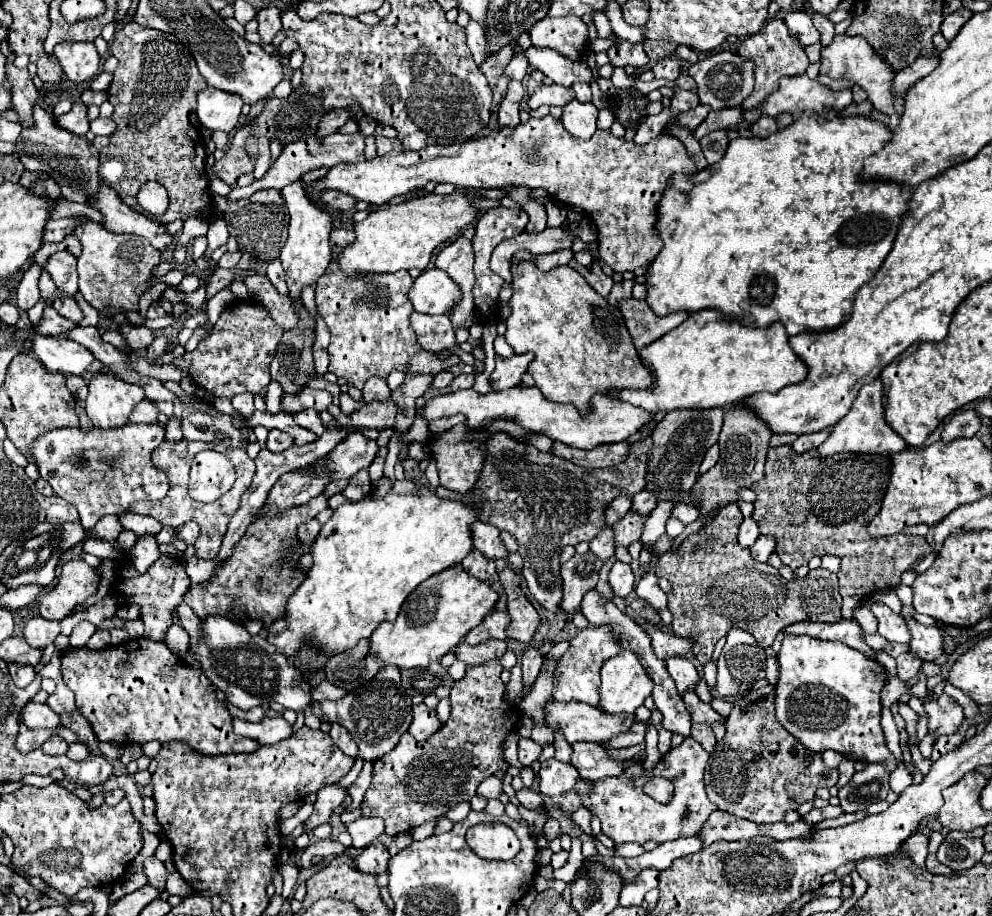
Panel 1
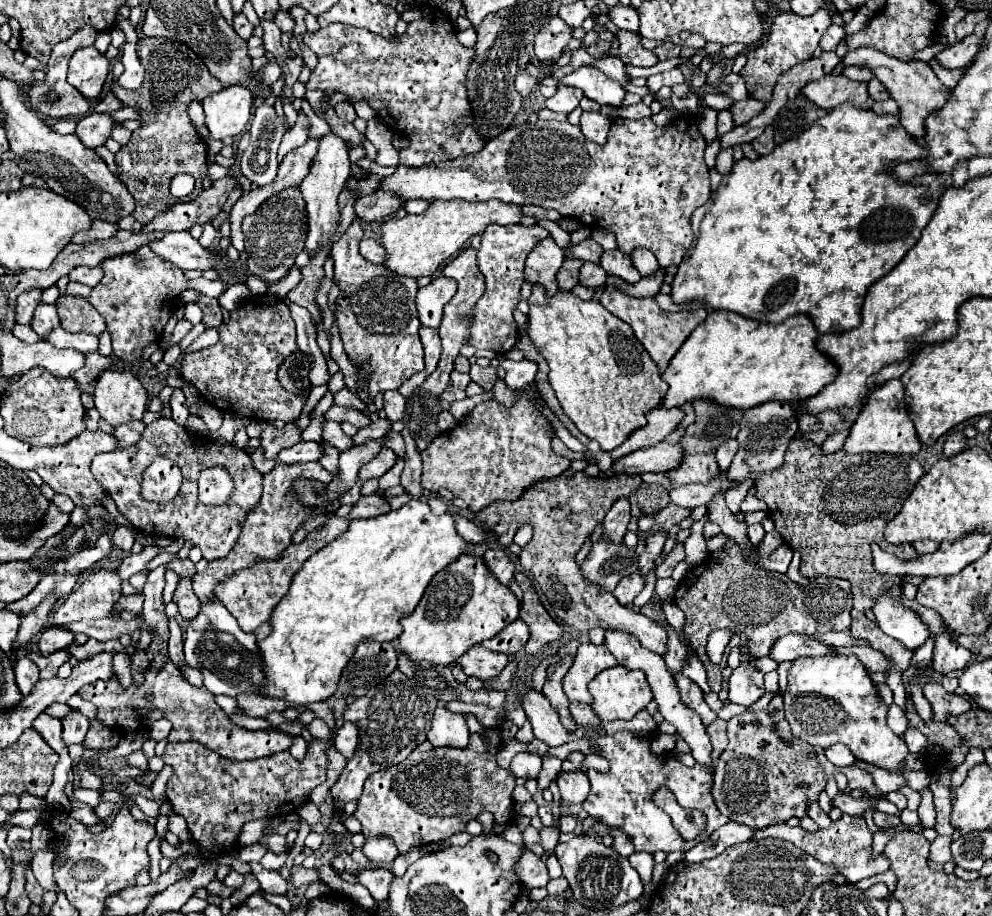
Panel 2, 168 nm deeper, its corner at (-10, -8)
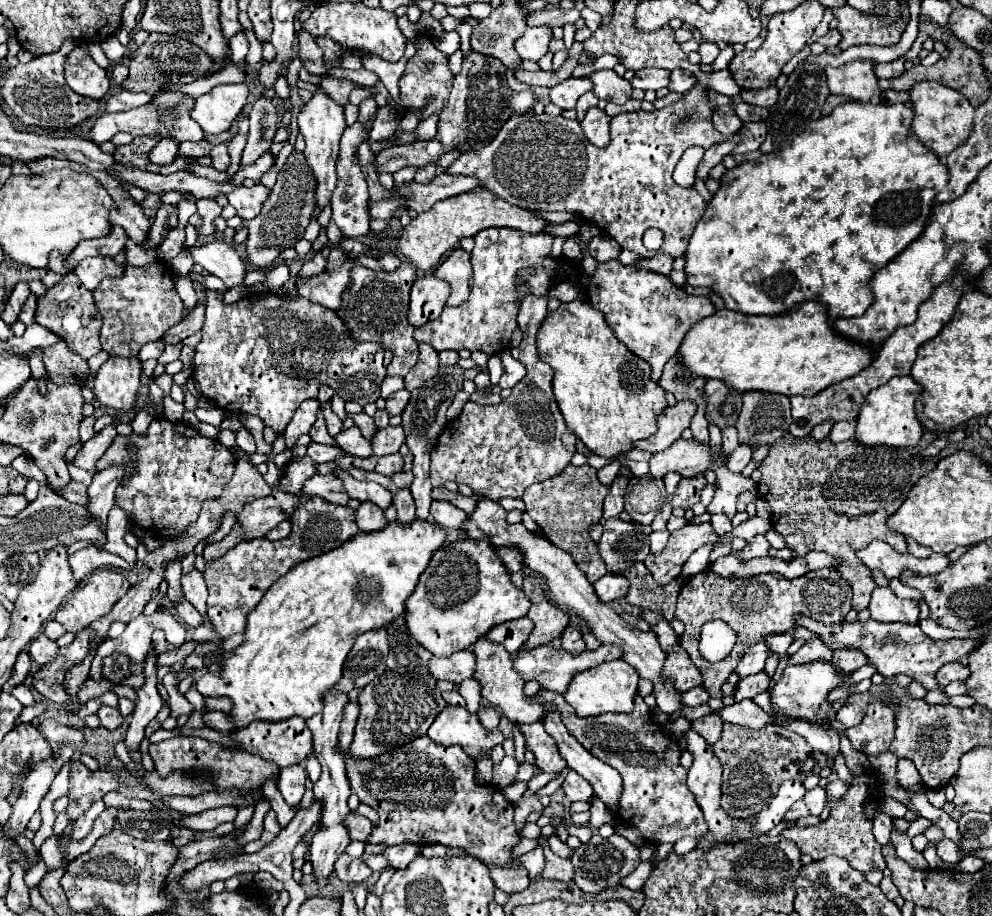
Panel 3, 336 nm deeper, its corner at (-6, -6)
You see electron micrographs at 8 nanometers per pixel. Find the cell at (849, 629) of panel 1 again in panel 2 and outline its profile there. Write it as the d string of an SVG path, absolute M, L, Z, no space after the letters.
M784 635L782 639L778 639L770 651L770 657L776 663L782 661L794 661L802 655L808 657L816 657L816 655L832 655L834 647L828 643L818 641L814 635Z

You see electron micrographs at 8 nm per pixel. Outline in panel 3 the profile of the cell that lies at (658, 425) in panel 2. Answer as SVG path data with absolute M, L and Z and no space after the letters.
M678 401L674 406L666 407L664 415L658 419L658 431L648 437L646 441L636 441L634 445L638 449L658 453L668 449L676 439L680 439L682 431L690 427L690 421L696 413L696 403L694 401Z

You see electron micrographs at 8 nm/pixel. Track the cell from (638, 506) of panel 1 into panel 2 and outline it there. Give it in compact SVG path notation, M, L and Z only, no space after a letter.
M720 473L716 483L708 483L708 485L682 485L682 487L672 489L670 491L670 503L676 503L676 505L686 507L686 509L694 509L698 505L706 505L708 499L712 499L718 489L720 491L728 489L726 473Z

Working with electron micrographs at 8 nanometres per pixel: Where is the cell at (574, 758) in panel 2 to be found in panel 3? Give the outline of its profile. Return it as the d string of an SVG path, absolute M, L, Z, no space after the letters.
M542 722L532 725L518 725L526 739L526 749L530 749L535 757L535 763L540 771L560 773L566 767L566 761L560 757L556 741L544 731Z

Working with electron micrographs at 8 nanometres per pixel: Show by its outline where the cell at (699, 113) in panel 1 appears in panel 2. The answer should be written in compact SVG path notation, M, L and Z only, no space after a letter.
M728 109L718 111L718 135L724 135L726 131L730 131L734 127L732 123L732 113Z

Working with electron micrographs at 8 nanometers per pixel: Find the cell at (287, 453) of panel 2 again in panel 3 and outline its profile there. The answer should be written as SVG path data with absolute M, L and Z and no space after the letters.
M310 443L308 445L308 457L312 457L316 463L330 463L336 461L338 457L344 457L346 453L340 451L340 447L332 445L320 445L320 443Z

